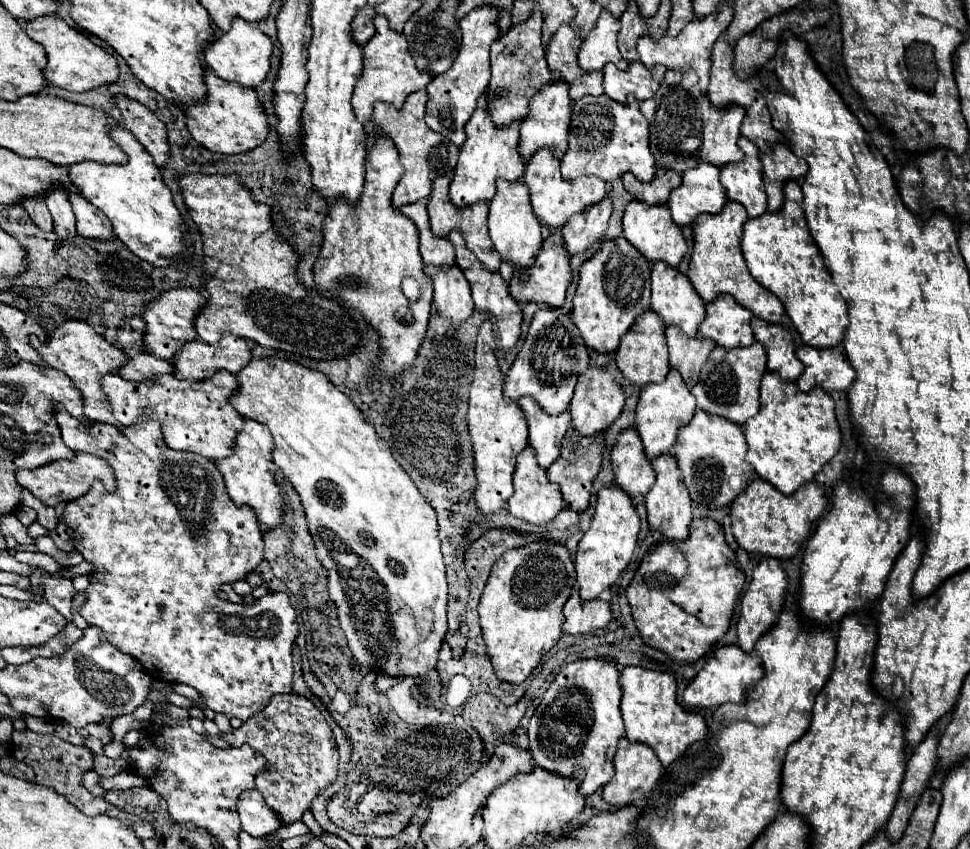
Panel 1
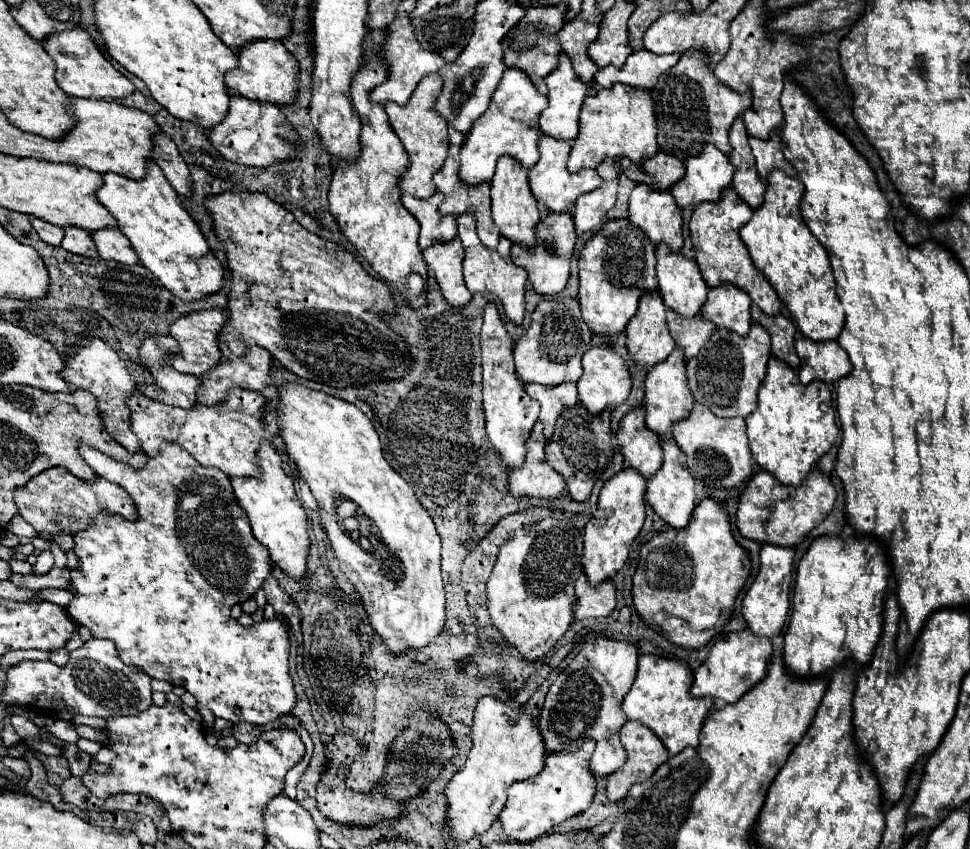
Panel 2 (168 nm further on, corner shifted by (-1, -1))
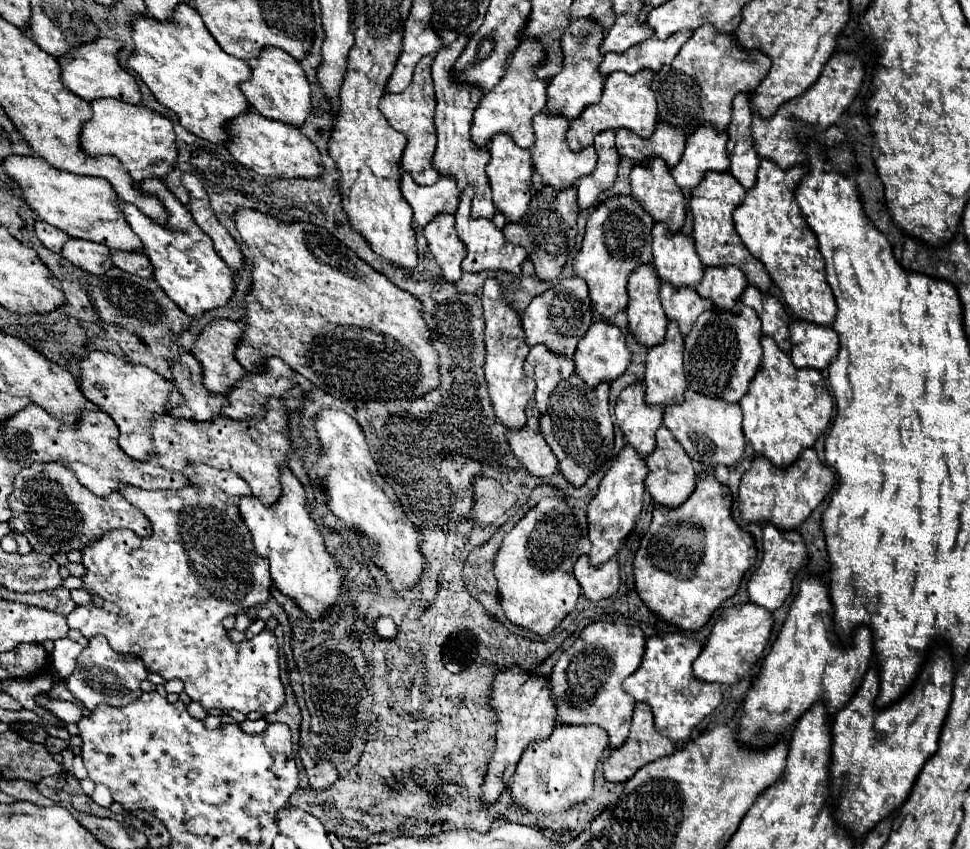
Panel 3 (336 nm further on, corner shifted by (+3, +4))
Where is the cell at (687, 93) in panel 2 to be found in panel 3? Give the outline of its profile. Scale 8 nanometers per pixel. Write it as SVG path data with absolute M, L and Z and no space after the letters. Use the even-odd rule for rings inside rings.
M704 25L682 45L676 59L654 75L652 91L656 91L658 117L676 129L682 129L686 135L706 123L722 133L730 123L732 99L738 93L756 89L760 79L768 73L768 67L770 59L760 51L744 51L734 43L732 35L718 35L714 27Z

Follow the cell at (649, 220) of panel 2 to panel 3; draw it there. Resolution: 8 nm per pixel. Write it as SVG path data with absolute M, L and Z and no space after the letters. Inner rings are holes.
M648 159L648 163L634 165L630 173L630 187L632 187L632 197L640 203L640 207L644 207L644 211L648 211L648 215L654 217L654 221L666 223L672 233L680 231L686 217L686 199L678 189L678 185L674 183L670 169L662 159Z

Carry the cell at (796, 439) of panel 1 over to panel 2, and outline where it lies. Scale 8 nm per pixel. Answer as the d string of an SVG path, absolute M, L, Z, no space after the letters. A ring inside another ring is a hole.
M770 358L766 378L758 390L758 406L746 416L750 450L760 468L774 474L782 484L798 486L838 438L838 426L830 404L830 388L824 382L812 380L810 384L800 384L796 370L788 368L782 360Z

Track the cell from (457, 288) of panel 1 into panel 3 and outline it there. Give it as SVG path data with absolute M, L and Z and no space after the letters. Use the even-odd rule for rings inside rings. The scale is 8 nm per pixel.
M438 215L424 227L424 237L428 241L430 253L434 255L444 279L456 283L462 275L460 261L466 255L464 243L458 239L454 229L454 215Z

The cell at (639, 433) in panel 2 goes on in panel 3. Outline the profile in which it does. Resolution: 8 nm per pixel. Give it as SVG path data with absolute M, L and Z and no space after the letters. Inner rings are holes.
M636 383L626 387L616 401L616 421L630 447L636 449L640 457L648 457L656 439L654 433L662 425L662 407L652 407L644 403L644 385Z

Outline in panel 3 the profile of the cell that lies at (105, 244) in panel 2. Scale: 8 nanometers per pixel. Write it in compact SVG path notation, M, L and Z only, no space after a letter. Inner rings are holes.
M112 249L110 255L112 255L114 265L120 267L122 271L132 273L132 275L140 275L140 277L152 277L150 259L144 253L140 253L140 251L118 251L118 249Z

